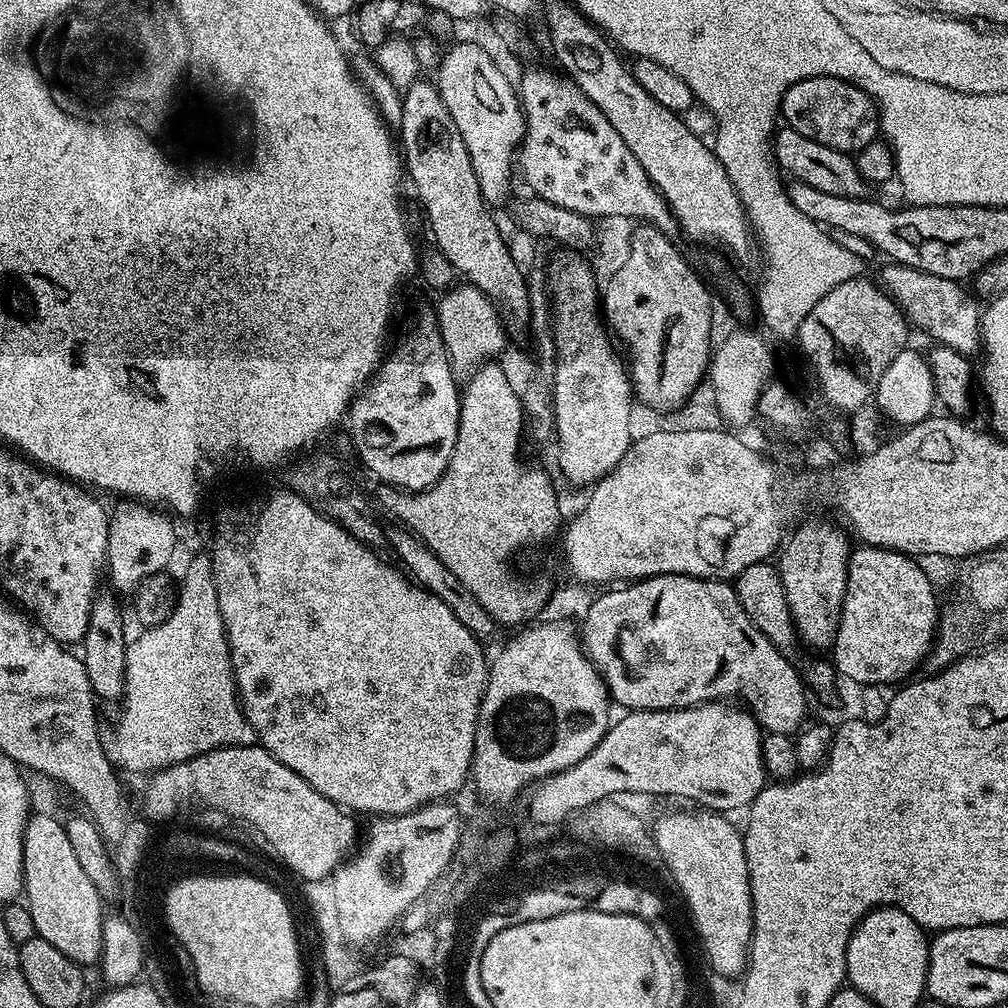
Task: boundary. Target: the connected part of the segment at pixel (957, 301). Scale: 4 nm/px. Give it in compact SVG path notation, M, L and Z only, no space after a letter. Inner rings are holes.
M888 262L885 265L885 268L880 272L880 276L878 275L879 283L886 289L894 303L899 306L901 312L904 313L904 319L908 321L913 329L921 328L932 339L932 342L950 346L961 352L963 356L971 357L972 352L979 353L981 351L980 318L982 308L981 305L976 305L977 297L971 291L968 293L964 289L967 287L961 281L938 278L938 274L926 274L922 270L914 270L905 264Z

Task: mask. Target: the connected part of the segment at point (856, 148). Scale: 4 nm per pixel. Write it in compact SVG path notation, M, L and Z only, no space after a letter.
M805 76L794 82L780 99L779 115L798 134L849 154L861 152L880 132L880 110L872 96L849 80L833 76Z

